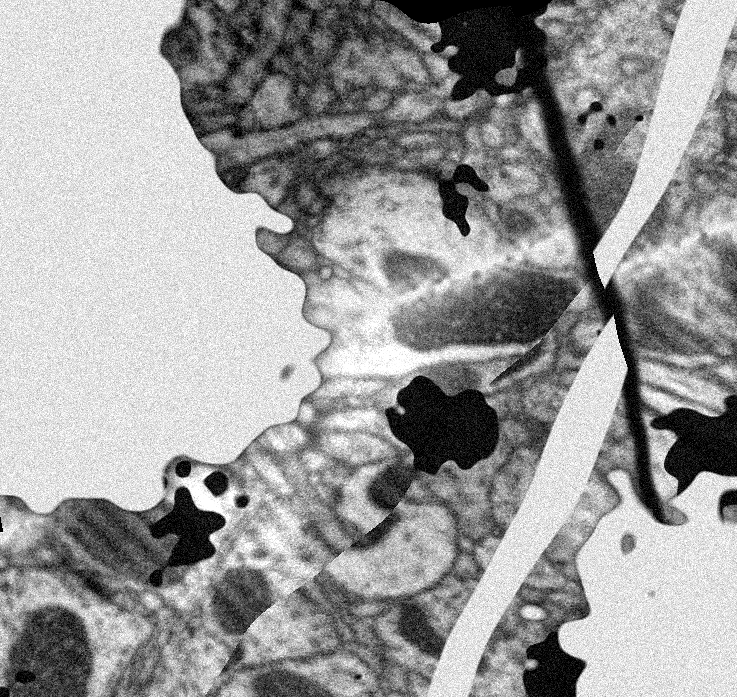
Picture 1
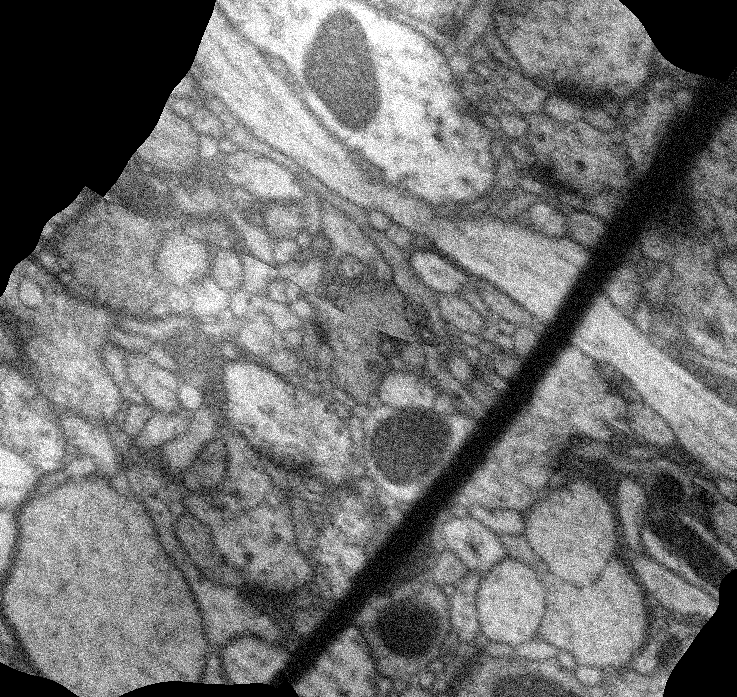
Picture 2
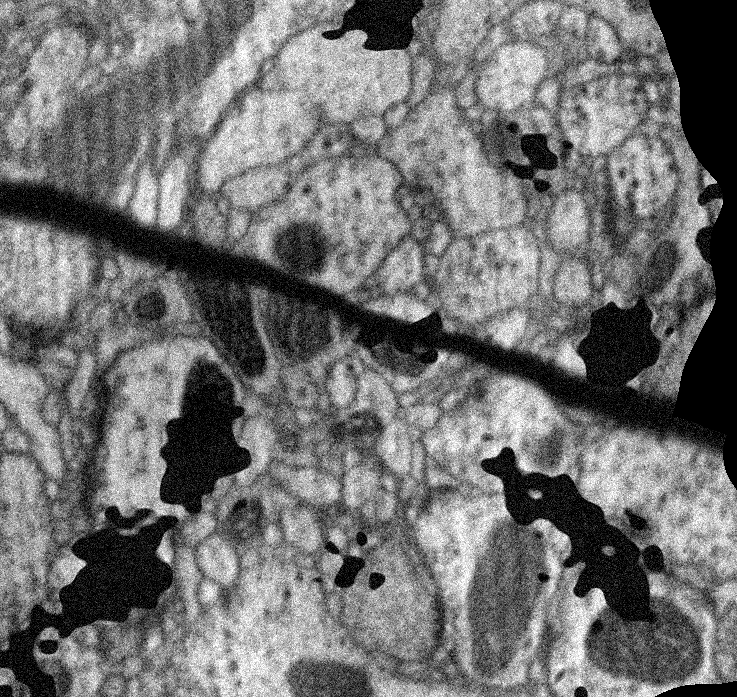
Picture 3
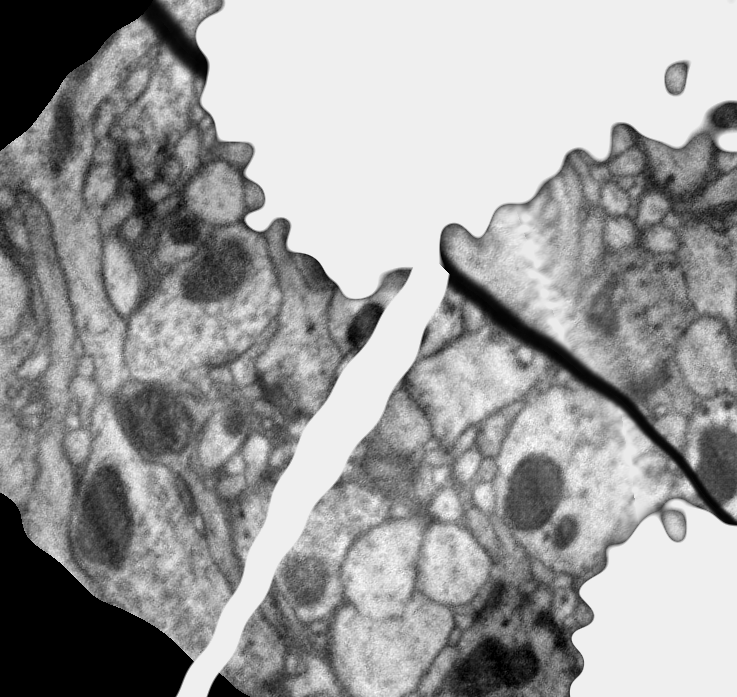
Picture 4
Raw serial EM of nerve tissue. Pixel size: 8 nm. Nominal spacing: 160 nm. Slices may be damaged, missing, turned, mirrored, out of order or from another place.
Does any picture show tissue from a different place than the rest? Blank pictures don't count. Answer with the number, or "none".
none

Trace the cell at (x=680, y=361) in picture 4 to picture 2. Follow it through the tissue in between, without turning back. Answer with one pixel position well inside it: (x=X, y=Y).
(x=195, y=537)

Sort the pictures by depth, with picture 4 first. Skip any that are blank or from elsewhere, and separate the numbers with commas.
4, 2, 3, 1

